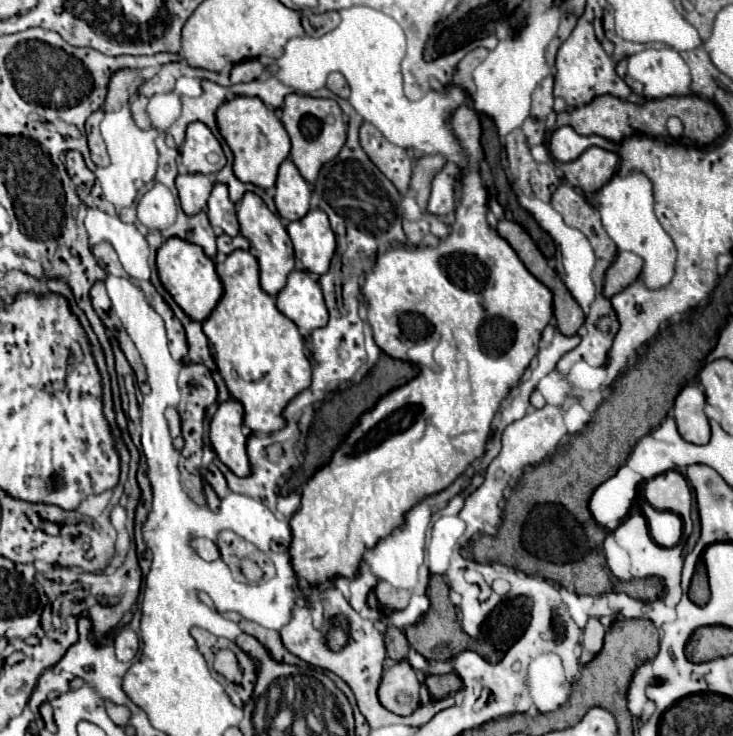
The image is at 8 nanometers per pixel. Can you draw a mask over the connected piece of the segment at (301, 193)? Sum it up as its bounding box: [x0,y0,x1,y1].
[275,159,311,221]

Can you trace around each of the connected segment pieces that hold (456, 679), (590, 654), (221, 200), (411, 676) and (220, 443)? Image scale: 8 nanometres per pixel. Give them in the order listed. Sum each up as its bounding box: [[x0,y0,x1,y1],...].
[[425,671,463,699],[581,619,605,665],[209,183,239,237],[379,659,419,715],[209,399,251,477]]

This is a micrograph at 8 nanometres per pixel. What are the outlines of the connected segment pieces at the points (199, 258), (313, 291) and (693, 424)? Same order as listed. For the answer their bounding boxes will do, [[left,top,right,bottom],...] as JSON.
[[157,237,223,323],[277,271,329,329],[675,385,711,445]]

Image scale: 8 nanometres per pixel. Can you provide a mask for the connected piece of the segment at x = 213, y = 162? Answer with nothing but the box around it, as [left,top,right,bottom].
[181,123,225,173]

